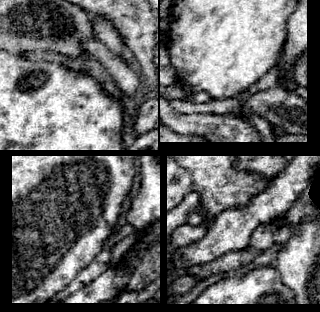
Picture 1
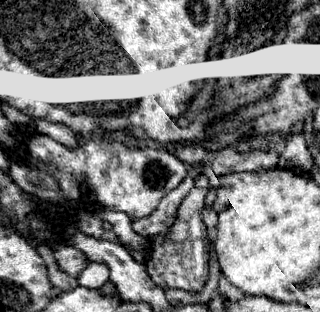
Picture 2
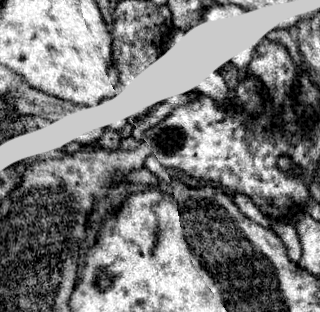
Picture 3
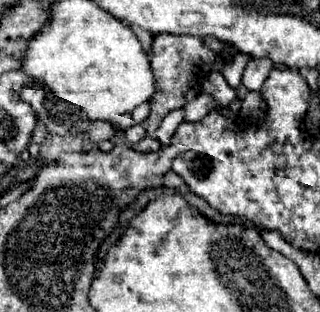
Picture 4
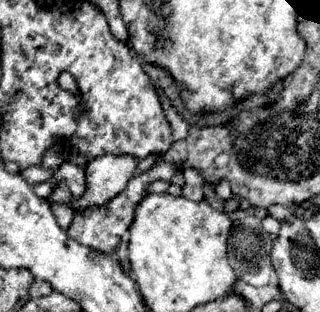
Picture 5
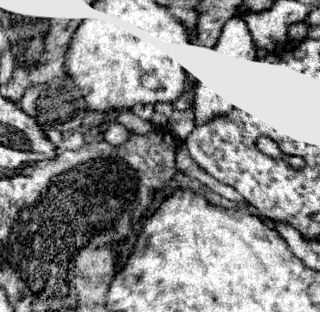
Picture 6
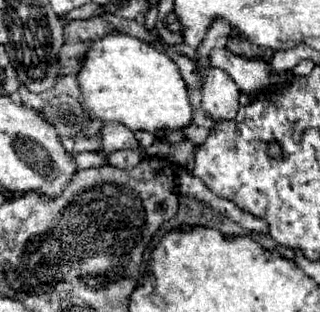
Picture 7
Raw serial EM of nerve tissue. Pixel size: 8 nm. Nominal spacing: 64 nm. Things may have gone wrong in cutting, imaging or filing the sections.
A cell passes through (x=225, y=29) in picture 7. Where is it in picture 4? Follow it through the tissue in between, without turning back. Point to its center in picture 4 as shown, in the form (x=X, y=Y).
(x=178, y=63)

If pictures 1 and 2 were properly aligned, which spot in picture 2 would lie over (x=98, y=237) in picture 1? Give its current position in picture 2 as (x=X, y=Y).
(x=59, y=119)

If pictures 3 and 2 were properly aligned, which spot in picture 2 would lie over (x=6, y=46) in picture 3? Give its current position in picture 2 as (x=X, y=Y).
(x=308, y=203)

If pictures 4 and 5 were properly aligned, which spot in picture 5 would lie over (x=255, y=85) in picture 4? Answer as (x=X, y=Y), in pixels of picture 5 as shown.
(x=48, y=164)

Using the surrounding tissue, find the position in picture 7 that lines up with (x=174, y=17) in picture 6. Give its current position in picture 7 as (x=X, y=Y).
(x=165, y=55)

